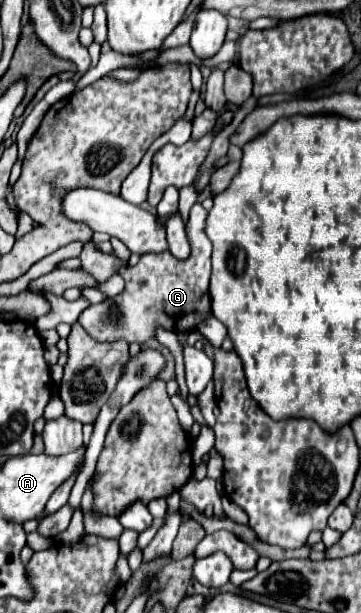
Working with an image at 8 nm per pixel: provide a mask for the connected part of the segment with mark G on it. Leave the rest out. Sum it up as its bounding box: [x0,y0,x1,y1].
[79,202,213,344]

